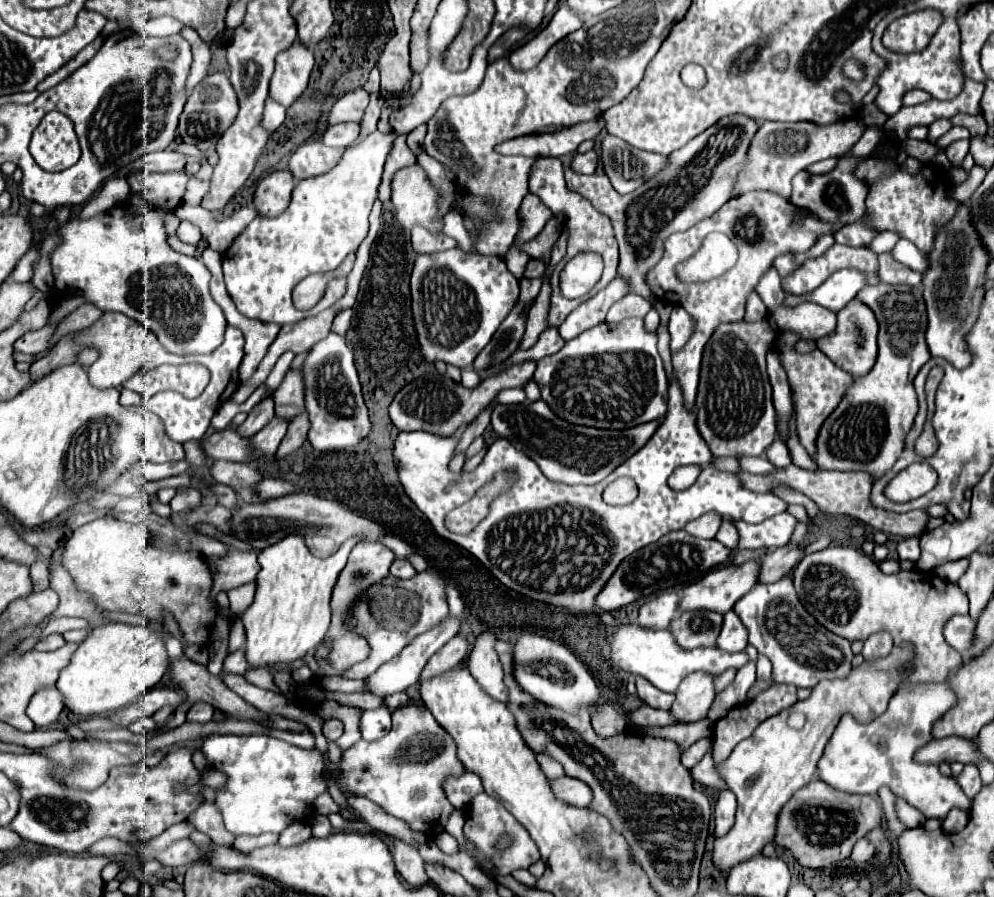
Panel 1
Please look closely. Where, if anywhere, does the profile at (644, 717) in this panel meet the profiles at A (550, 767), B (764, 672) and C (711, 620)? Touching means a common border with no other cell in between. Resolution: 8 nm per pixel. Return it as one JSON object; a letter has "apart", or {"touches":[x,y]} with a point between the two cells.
{"A":"apart","B":"apart","C":"apart"}

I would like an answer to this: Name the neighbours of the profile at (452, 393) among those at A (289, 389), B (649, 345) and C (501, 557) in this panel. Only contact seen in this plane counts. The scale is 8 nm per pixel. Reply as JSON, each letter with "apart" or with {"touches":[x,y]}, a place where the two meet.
{"A":"apart","B":{"touches":[535,369]},"C":{"touches":[429,432]}}

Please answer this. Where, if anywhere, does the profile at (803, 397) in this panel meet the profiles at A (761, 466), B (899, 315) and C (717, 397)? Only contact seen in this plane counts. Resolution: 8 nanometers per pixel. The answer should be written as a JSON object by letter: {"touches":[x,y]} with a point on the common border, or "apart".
{"A":"apart","B":{"touches":[829,414]},"C":{"touches":[775,340]}}

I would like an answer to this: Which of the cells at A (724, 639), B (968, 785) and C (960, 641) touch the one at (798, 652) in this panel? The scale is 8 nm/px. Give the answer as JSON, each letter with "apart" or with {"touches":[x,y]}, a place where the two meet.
{"A":{"touches":[742,623]},"B":"apart","C":"apart"}

